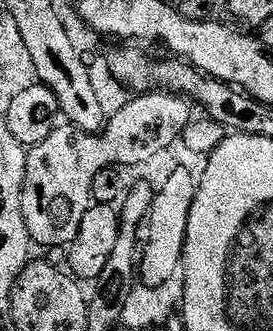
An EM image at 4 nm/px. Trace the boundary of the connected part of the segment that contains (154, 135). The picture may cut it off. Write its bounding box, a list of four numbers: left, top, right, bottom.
[22,91,196,249]

